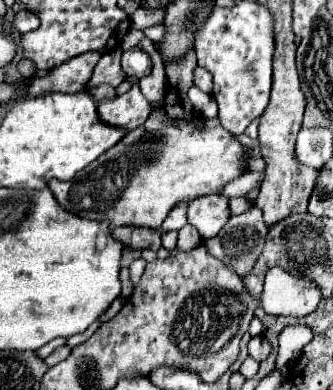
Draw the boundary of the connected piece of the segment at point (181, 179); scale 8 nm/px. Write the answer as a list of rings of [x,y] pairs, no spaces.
[[[153,111],[149,119],[135,131],[127,133],[115,147],[111,147],[107,153],[103,153],[99,159],[95,159],[87,169],[79,171],[71,185],[69,181],[51,179],[47,185],[51,193],[55,195],[57,203],[71,215],[85,217],[85,219],[97,219],[107,221],[111,229],[121,225],[131,227],[147,227],[147,229],[161,229],[161,223],[165,221],[169,209],[175,207],[175,203],[187,199],[195,199],[201,195],[217,193],[225,183],[239,177],[245,167],[245,149],[243,145],[221,127],[219,119],[205,119],[205,129],[199,131],[195,123],[175,123],[169,119],[165,111]]]

